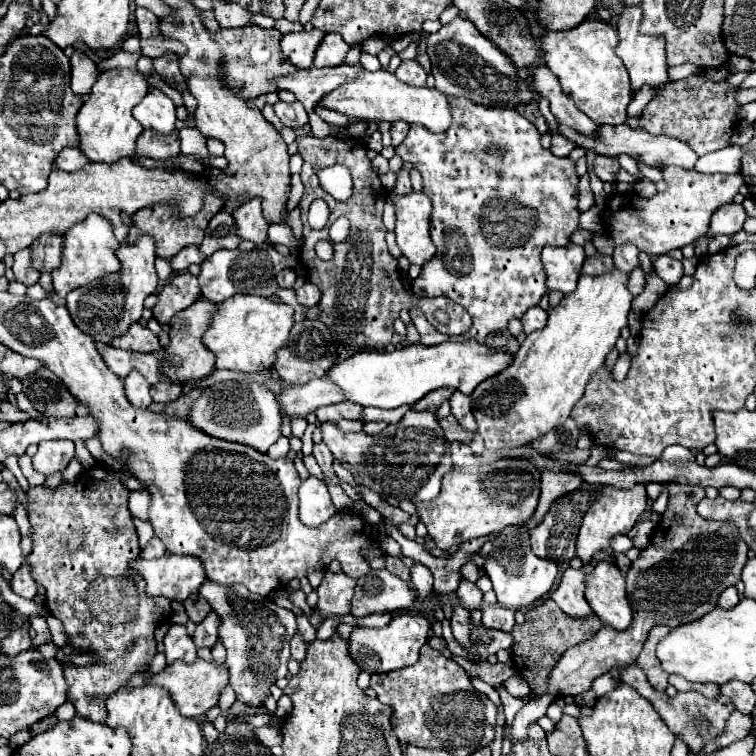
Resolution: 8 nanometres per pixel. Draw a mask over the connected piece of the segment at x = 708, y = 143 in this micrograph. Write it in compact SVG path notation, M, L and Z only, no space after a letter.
M700 74L688 80L668 82L658 96L644 108L638 120L632 120L632 126L640 126L652 134L664 134L686 142L698 156L716 152L730 146L730 138L738 124L738 110L742 104L736 102L736 86L730 86L728 80L714 82Z

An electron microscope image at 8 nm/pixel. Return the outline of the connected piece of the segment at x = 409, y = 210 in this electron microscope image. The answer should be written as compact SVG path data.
M424 192L394 198L396 204L396 244L410 264L426 264L436 248L430 238L432 204Z

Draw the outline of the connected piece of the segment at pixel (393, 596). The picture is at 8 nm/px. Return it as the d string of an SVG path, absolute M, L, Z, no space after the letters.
M372 570L368 576L358 578L352 598L352 614L390 614L408 610L414 606L414 602L416 592L408 586L406 580L394 576L388 570Z

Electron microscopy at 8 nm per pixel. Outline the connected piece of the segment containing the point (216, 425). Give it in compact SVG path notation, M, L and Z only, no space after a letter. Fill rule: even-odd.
M220 382L206 390L192 406L190 412L192 424L196 428L204 428L204 432L212 436L220 436L224 440L240 442L240 444L252 444L256 450L266 452L270 444L274 444L280 438L280 410L276 404L276 398L266 386L260 384L240 384L240 382Z

